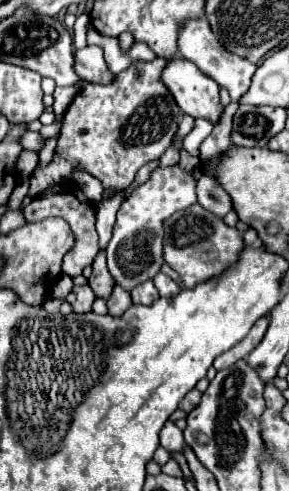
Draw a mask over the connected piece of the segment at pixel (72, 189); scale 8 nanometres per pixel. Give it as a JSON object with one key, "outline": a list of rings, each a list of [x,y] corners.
{"outline":[[[61,181],[57,185],[53,185],[51,189],[45,189],[39,197],[35,197],[29,205],[23,207],[23,215],[27,221],[41,221],[45,217],[63,217],[69,225],[71,231],[75,233],[75,247],[71,253],[65,255],[63,259],[63,273],[69,277],[77,277],[83,273],[85,265],[91,265],[95,255],[99,253],[99,245],[97,245],[97,231],[95,231],[95,221],[97,221],[97,205],[89,203],[87,197],[83,195],[83,191],[79,191],[79,187],[75,183],[69,181]]]}

